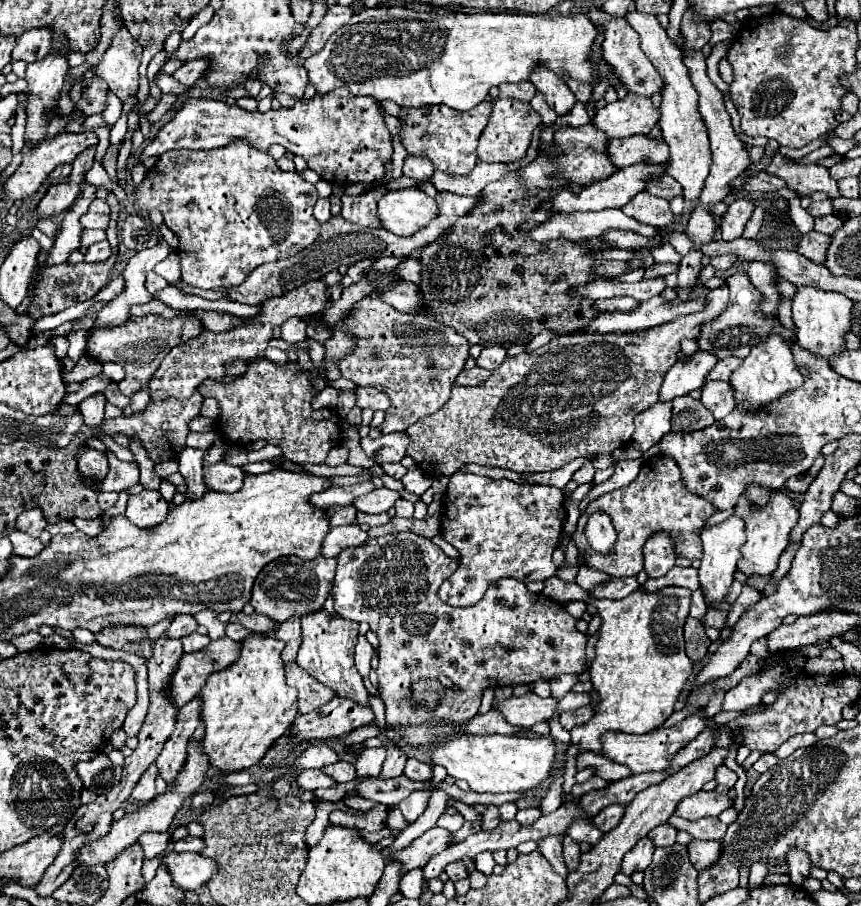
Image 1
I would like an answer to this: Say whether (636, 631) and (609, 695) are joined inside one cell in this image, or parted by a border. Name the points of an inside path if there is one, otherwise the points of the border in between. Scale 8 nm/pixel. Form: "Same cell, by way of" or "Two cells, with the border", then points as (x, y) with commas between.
Same cell, by way of (634, 674), (617, 694)

